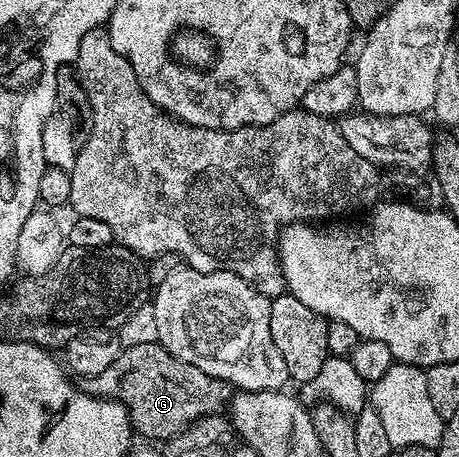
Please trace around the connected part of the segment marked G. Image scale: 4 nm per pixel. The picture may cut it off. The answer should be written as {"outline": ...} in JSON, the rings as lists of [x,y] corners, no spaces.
{"outline":[[[158,341],[125,346],[119,359],[119,370],[120,366],[121,394],[119,394],[119,401],[125,406],[125,411],[129,413],[129,420],[133,423],[134,431],[140,437],[142,434],[145,440],[173,438],[176,434],[183,433],[192,422],[197,422],[200,418],[207,417],[208,414],[217,414],[220,410],[222,413],[233,401],[235,388],[227,380],[207,376],[207,372],[195,368],[195,364],[187,364],[183,360],[171,356],[171,352],[167,352],[167,348],[163,348]]]}

